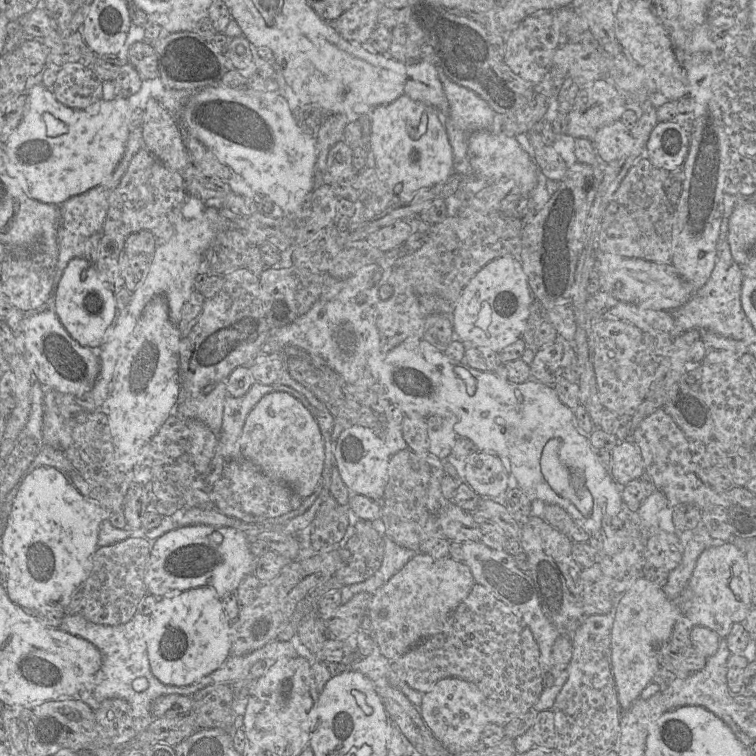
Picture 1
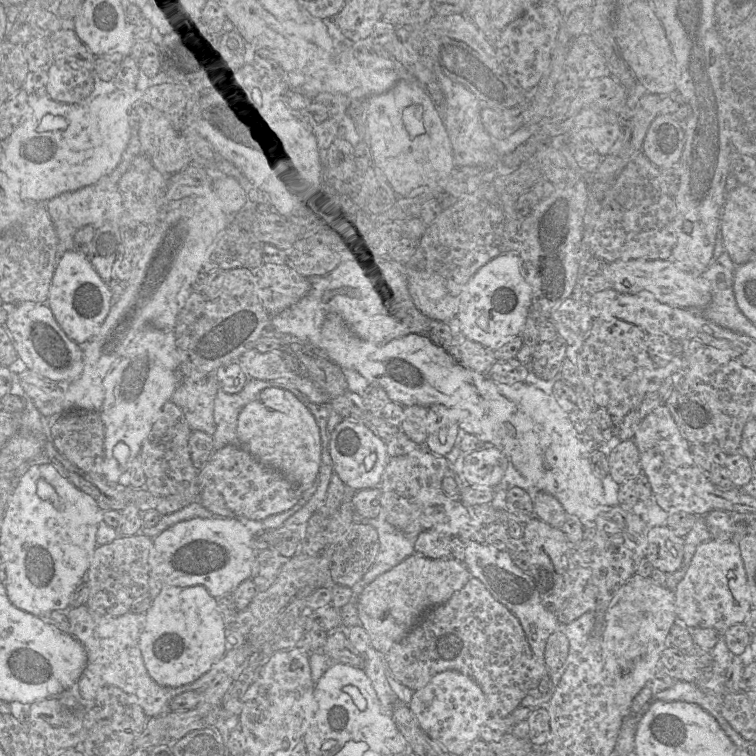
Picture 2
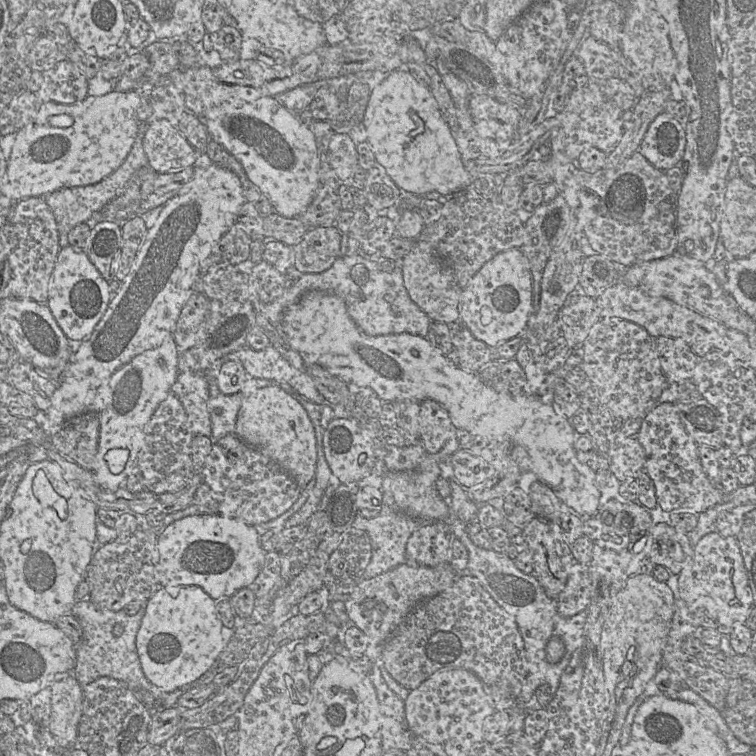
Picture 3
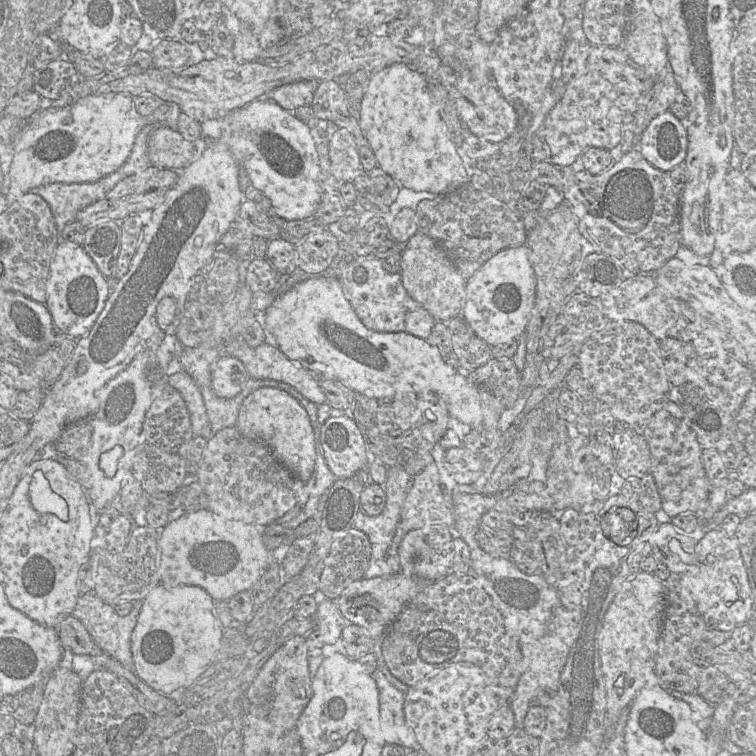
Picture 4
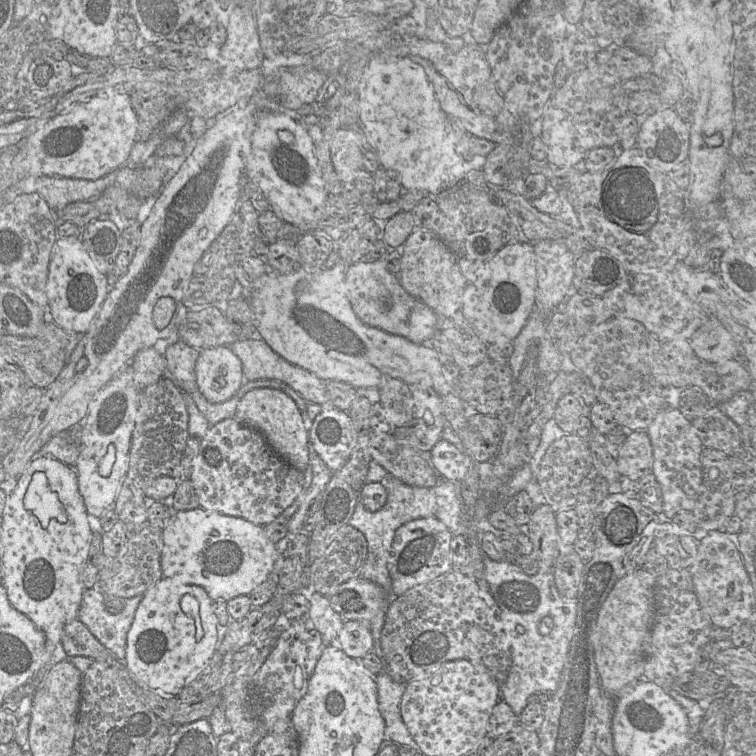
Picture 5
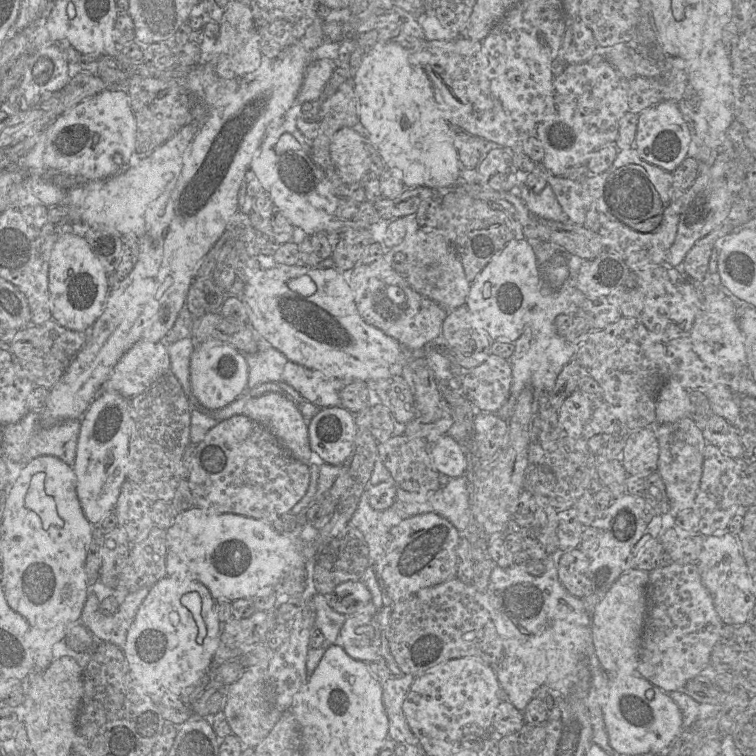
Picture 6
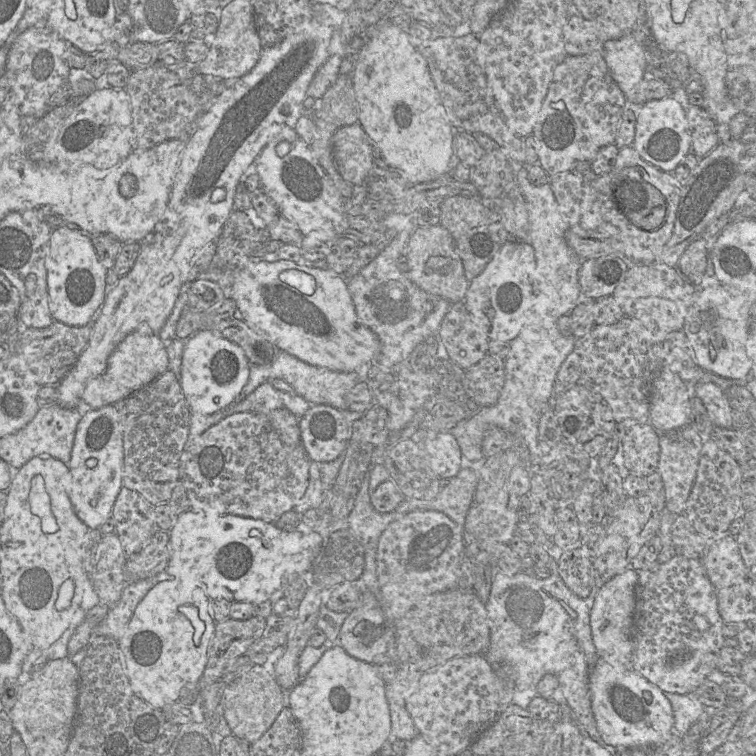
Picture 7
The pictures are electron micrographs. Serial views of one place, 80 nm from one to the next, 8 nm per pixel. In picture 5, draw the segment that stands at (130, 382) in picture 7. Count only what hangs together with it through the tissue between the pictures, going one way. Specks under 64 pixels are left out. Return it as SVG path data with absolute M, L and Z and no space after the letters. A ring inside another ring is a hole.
M153 347L140 350L133 357L130 369L138 390L158 382L165 375L169 375L164 355L159 354Z

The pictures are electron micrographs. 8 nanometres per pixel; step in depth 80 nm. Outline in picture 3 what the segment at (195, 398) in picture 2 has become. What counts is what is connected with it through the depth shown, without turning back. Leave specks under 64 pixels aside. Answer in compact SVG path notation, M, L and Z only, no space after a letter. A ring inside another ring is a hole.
M179 372L171 393L181 402L193 435L211 436L211 421L207 410L209 390L202 373Z

